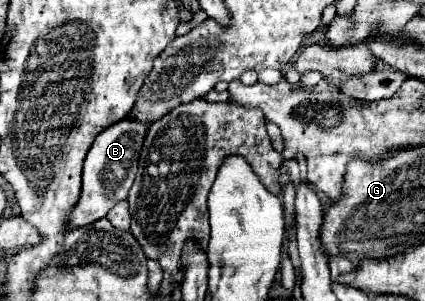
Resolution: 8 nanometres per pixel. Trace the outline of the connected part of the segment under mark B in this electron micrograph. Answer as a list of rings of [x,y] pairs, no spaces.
[[[126,117],[114,125],[110,125],[106,131],[102,131],[84,161],[84,175],[82,175],[82,195],[80,201],[70,215],[70,227],[80,227],[80,225],[90,225],[102,217],[122,199],[128,197],[128,191],[134,183],[136,169],[138,169],[138,157],[140,149],[146,139],[150,123],[146,121],[136,121],[132,117]]]

